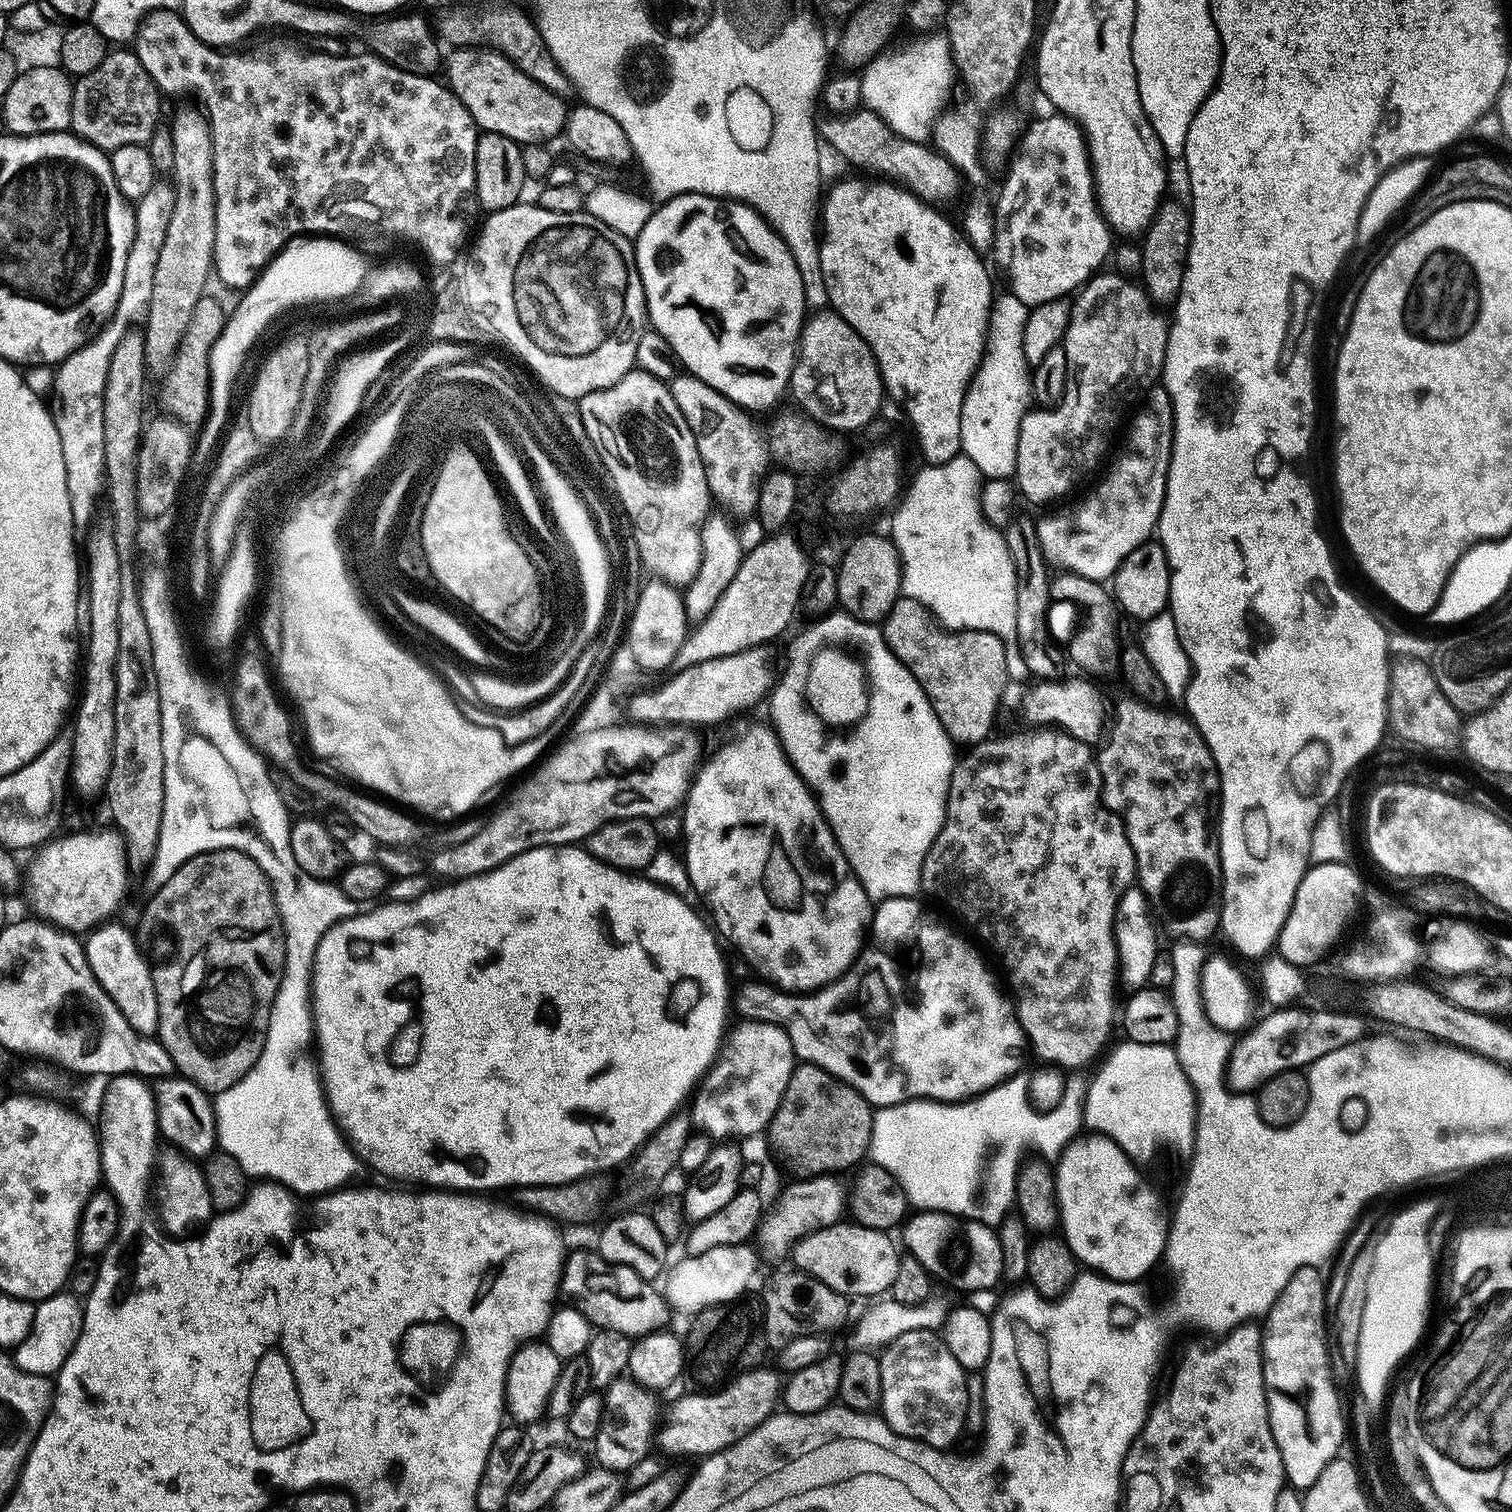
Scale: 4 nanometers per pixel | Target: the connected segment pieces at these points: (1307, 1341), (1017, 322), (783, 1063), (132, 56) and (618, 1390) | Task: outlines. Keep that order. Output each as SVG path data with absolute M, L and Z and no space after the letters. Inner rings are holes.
M1313 1266L1311 1268L1299 1268L1298 1271L1290 1278L1290 1282L1286 1282L1286 1286L1282 1290L1282 1294L1278 1294L1278 1298L1274 1302L1274 1306L1263 1317L1262 1331L1264 1334L1264 1386L1268 1389L1268 1421L1270 1422L1270 1430L1274 1434L1274 1442L1278 1446L1278 1450L1282 1454L1282 1466L1284 1467L1284 1479L1293 1489L1306 1490L1310 1486L1314 1486L1314 1482L1318 1482L1318 1474L1322 1474L1322 1470L1326 1470L1326 1466L1331 1460L1337 1459L1341 1455L1340 1447L1344 1444L1344 1416L1340 1413L1340 1396L1336 1393L1336 1384L1332 1381L1332 1368L1328 1365L1328 1344L1330 1348L1330 1340L1324 1337L1324 1276L1319 1267Z
M1005 292L993 301L986 333L988 349L964 396L962 421L959 422L961 451L974 462L985 479L1009 479L1015 475L1018 434L1031 399L1030 366L1025 360L1025 351L1022 350L1022 334L1029 311L1029 305L1022 303L1011 292Z
M744 1020L738 1024L740 1025L733 1032L731 1029L727 1033L726 1043L716 1063L708 1069L691 1101L691 1127L705 1137L713 1136L716 1142L731 1141L728 1140L731 1136L756 1136L763 1128L765 1131L771 1125L774 1114L782 1102L786 1082L790 1082L790 1074L794 1067L792 1043L781 1025L764 1024L756 1020Z
M109 51L90 74L79 77L72 89L71 131L101 152L110 154L114 149L135 144L147 145L161 127L160 99L162 93L150 78L146 66L135 51Z
M621 1378L609 1384L602 1392L604 1413L600 1429L594 1441L599 1467L612 1472L627 1473L630 1468L650 1455L658 1436L658 1425L662 1420L662 1408L656 1401L657 1393L645 1388L637 1380Z

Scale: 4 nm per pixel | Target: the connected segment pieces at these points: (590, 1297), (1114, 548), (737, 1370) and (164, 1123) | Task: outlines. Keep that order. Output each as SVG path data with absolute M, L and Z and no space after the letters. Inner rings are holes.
M596 1250L572 1252L569 1256L567 1253L562 1264L558 1292L597 1329L609 1328L639 1338L649 1336L651 1332L661 1331L665 1327L666 1301L663 1291L653 1281L643 1280L637 1272L630 1270L630 1266L603 1260Z
M1156 386L1147 393L1148 409L1131 417L1132 425L1128 428L1128 441L1120 452L1120 457L1112 464L1112 469L1104 476L1104 481L1069 512L1060 512L1057 516L1044 516L1036 520L1036 533L1040 549L1045 560L1053 565L1061 564L1061 569L1077 572L1097 582L1107 581L1116 575L1118 566L1138 545L1144 543L1157 531L1160 511L1164 505L1164 491L1168 481L1168 467L1172 457L1172 399L1162 387Z
M745 1302L731 1304L716 1304L712 1308L703 1308L695 1313L692 1329L684 1340L684 1362L687 1375L692 1375L692 1380L700 1390L719 1390L725 1384L736 1379L742 1372L749 1372L751 1368L761 1367L764 1352L769 1351L768 1339L764 1337L764 1318L759 1307Z
M181 1076L163 1077L154 1086L157 1129L189 1159L207 1159L218 1146L213 1101L192 1080ZM157 1084L157 1085L156 1085Z

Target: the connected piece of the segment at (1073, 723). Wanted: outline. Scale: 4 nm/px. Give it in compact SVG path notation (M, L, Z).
M1068 680L1065 684L1057 682L1036 682L1036 685L1024 696L1024 701L1020 704L1020 716L1026 723L1032 724L1033 729L1048 730L1056 729L1068 733L1075 740L1080 740L1089 746L1095 745L1095 740L1099 741L1106 732L1106 712L1104 716L1104 706L1100 702L1100 696L1096 693L1096 688L1088 680Z

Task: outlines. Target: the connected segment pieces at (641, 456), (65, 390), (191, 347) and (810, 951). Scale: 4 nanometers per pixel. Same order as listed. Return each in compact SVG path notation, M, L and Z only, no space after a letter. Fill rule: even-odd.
M639 370L628 372L621 380L614 382L614 386L594 390L592 400L586 402L586 412L590 410L596 414L586 414L586 418L608 420L610 436L614 438L612 452L624 462L624 466L614 472L614 479L619 484L622 506L634 526L641 565L671 584L686 586L698 574L704 553L700 528L710 515L708 479L698 454L696 435L689 432L688 425L682 420L682 410L678 410L678 402L674 402L668 384Z
M154 186L142 199L135 201L136 229L130 254L126 258L122 292L116 302L116 308L103 325L105 328L93 340L91 337L75 352L71 352L65 360L59 361L54 372L51 385L51 391L56 392L54 419L58 438L62 442L62 462L66 462L66 490L70 494L70 514L77 529L86 527L95 518L96 503L99 500L101 503L106 492L102 438L104 391L114 350L122 342L122 338L129 334L130 329L147 317L150 294L154 294L154 266L158 266L158 254L162 254L162 242L166 242L166 226L170 226L170 214L174 210L176 197L171 187L160 187Z
M205 294L198 302L198 306L194 306L194 314L190 314L190 326L186 326L180 351L162 378L164 386L160 392L164 395L165 406L172 411L169 413L192 430L199 429L208 416L208 396L211 394L211 351L215 340L222 334L225 319L226 308L224 310L212 294Z
M748 724L744 732L738 733L733 740L726 741L705 764L703 761L684 798L683 812L684 852L682 851L682 859L688 870L695 895L700 895L708 903L708 908L712 911L711 923L718 929L719 935L725 941L728 939L761 972L760 976L765 981L771 982L781 990L795 990L800 994L809 993L817 988L823 988L831 980L837 980L853 964L865 943L866 929L869 927L874 908L866 890L860 885L858 878L852 872L852 867L846 862L832 833L832 827L829 826L828 819L820 810L817 797L789 762L775 727L768 725L767 728L764 724Z

